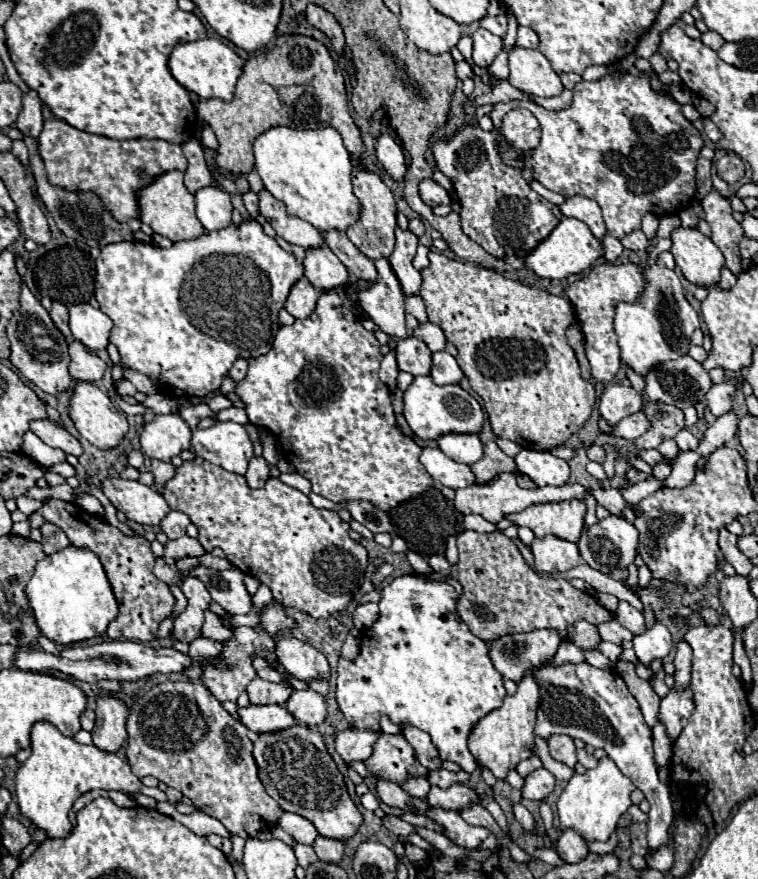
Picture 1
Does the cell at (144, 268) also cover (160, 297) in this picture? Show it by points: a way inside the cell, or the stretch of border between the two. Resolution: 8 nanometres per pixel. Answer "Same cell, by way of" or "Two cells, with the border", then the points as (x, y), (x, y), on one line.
Same cell, by way of (152, 283)

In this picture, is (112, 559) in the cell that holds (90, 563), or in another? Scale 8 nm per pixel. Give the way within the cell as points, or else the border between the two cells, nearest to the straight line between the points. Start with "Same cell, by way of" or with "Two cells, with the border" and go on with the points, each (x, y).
Two cells, with the border (70, 544), (80, 548), (89, 548), (92, 552), (98, 554), (104, 565), (104, 570), (107, 572), (108, 580), (110, 580), (116, 599)

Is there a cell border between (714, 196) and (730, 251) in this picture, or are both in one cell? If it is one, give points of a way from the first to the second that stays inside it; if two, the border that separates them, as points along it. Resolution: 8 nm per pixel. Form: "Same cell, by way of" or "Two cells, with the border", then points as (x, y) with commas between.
Same cell, by way of (720, 219)

